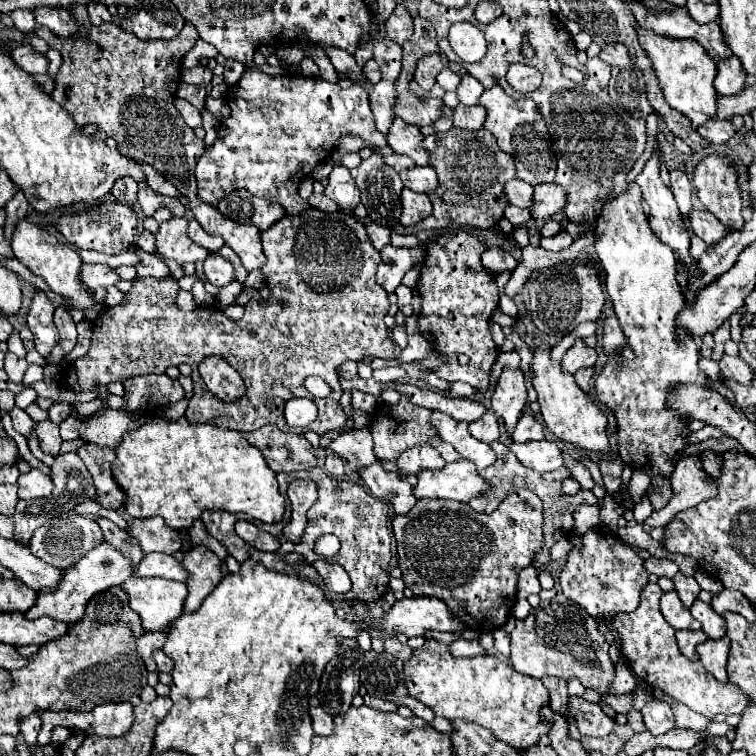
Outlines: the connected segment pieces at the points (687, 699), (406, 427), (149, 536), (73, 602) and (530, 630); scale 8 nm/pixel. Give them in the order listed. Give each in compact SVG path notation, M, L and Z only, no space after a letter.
M647 583L641 591L639 607L631 613L619 613L611 621L621 641L621 655L625 657L629 669L639 683L659 687L663 693L685 703L691 711L697 711L707 719L713 719L719 713L741 715L747 707L753 705L753 699L733 683L719 683L709 671L705 671L701 661L689 661L679 651L675 629L663 619L659 611L661 595L663 591L657 583Z
M401 395L401 401L395 407L385 405L383 409L379 409L379 413L373 415L373 427L371 427L373 451L375 451L377 459L395 463L395 457L399 457L399 453L403 453L403 449L409 449L411 445L425 443L429 437L433 437L435 431L429 425L429 417L431 417L429 409L411 405L403 395Z
M161 517L151 519L131 519L125 527L125 533L133 539L137 539L143 553L159 551L159 553L173 553L181 549L179 533L173 529L167 529L165 521Z
M103 541L99 549L93 549L83 557L75 567L63 571L63 581L55 589L41 589L37 593L37 603L25 613L27 619L39 619L39 617L51 617L57 621L63 621L67 625L75 625L83 619L85 607L89 599L101 591L107 591L109 587L119 585L121 581L127 581L131 577L133 565L129 559L125 559L119 551L115 551L109 543Z
M557 595L551 601L541 601L539 607L531 609L525 619L517 619L511 633L511 665L529 677L541 679L543 675L553 677L577 677L585 687L601 691L601 699L617 713L627 713L633 707L631 695L607 697L603 689L609 685L609 675L613 677L613 663L607 657L607 641L603 633L597 631L595 617L587 617L575 601Z

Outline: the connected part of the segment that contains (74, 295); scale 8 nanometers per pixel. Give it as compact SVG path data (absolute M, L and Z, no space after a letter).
M21 219L15 229L13 229L13 241L11 241L13 253L15 257L27 267L31 269L35 275L43 277L47 281L47 285L51 287L51 291L63 295L69 299L69 305L81 311L87 311L95 301L93 295L87 293L83 289L83 285L79 283L79 267L81 267L81 257L77 255L77 251L73 251L69 245L65 245L63 241L59 241L55 235L51 235L49 231L43 231L39 225Z

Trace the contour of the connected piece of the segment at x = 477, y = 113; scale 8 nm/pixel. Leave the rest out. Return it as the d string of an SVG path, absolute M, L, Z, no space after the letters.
M457 105L455 107L455 115L453 115L453 125L461 127L461 129L481 129L485 123L485 109L481 105Z

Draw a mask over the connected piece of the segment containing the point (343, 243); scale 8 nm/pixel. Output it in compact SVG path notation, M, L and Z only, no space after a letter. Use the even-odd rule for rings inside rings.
M309 207L301 217L283 217L277 221L269 231L261 233L263 251L265 251L265 265L261 267L266 277L271 297L265 301L251 301L245 305L245 315L241 321L231 321L223 315L221 309L213 307L199 307L195 311L181 311L175 303L179 285L175 277L135 277L133 287L125 293L125 299L117 307L105 307L93 323L93 339L87 355L77 359L73 365L77 367L79 387L81 391L91 391L91 387L99 387L107 391L107 385L113 381L125 381L135 375L147 373L163 373L167 367L189 363L193 369L195 381L195 395L189 401L185 411L185 419L189 423L211 423L223 429L237 429L241 433L255 431L267 423L279 425L279 429L287 429L289 433L305 433L307 427L289 427L285 423L285 403L293 397L307 397L313 399L319 415L315 419L315 433L323 435L329 429L339 429L347 417L339 405L339 397L343 393L339 385L339 367L343 361L361 361L365 355L393 359L395 357L395 343L383 317L389 311L389 297L385 289L375 281L375 269L379 263L379 251L367 241L367 233L363 223L355 219L347 211L337 213L323 213L319 209ZM207 355L223 357L245 381L245 395L231 405L227 401L207 393L205 385L197 385L197 365ZM309 375L319 375L331 387L331 393L325 399L313 397L305 389L305 379Z

